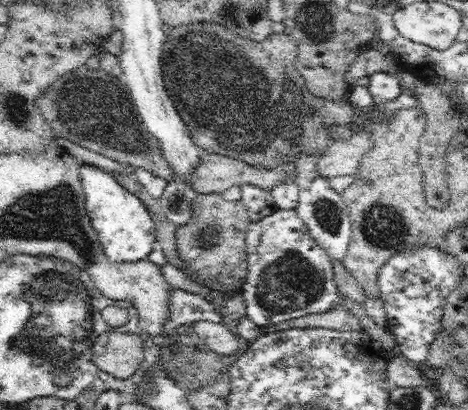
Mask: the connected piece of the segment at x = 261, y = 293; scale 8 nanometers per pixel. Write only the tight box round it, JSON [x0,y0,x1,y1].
[240,209,342,327]

